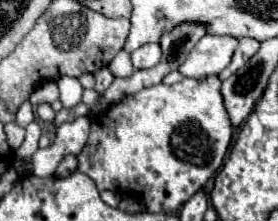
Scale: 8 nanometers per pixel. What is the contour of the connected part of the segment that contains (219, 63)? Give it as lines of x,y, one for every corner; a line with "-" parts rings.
217,34
203,36
203,40
199,40
199,44
185,60
183,68
179,68
179,72
191,78
205,78
211,74
219,74
231,62
237,44
239,40
233,36
217,36

